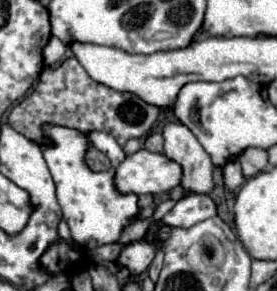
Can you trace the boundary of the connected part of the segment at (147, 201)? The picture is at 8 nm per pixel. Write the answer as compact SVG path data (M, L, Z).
M139 196L137 206L141 208L141 216L139 216L141 220L151 218L153 212L155 212L155 196Z

